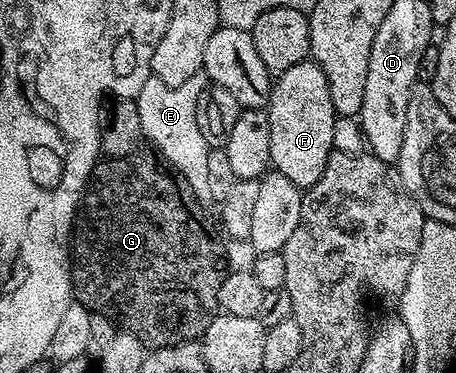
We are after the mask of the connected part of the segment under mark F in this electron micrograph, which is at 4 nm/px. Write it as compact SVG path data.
M304 61L293 65L293 69L278 72L265 110L269 117L271 167L289 177L289 181L300 189L317 185L317 181L321 181L321 173L325 173L325 161L329 161L336 146L337 122L333 101L329 97L329 85L318 63Z

